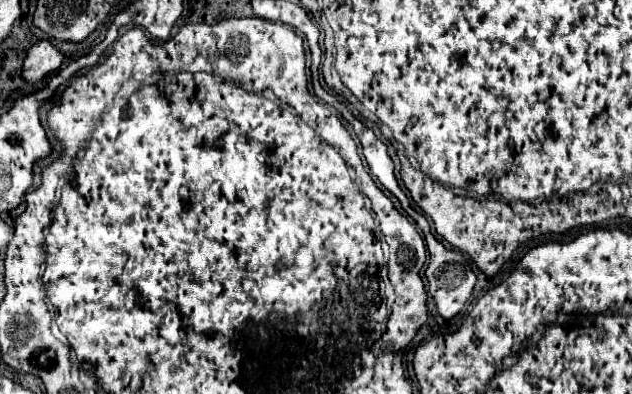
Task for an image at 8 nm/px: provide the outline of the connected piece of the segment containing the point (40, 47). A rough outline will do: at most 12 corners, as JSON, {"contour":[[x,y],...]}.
{"contour":[[37,41],[23,63],[23,77],[37,83],[63,63],[51,41]]}

